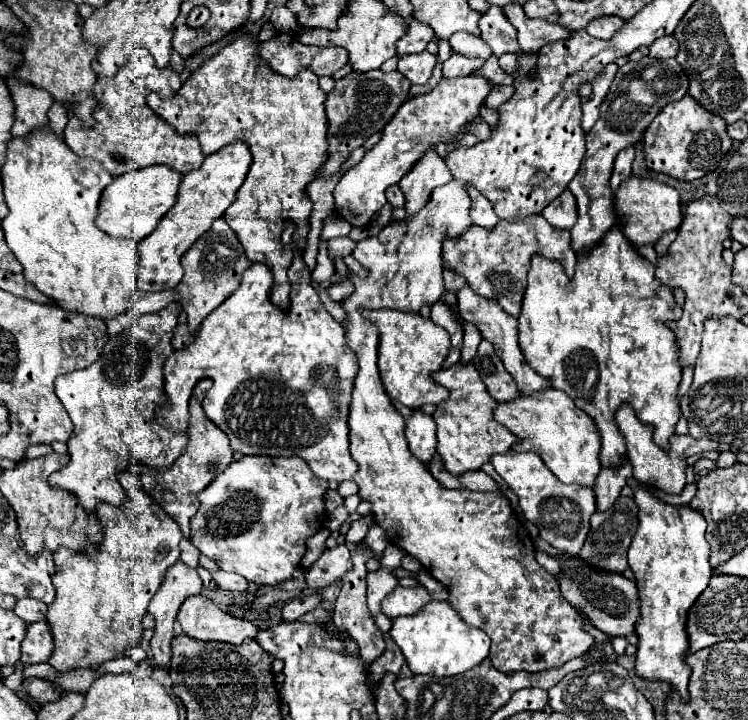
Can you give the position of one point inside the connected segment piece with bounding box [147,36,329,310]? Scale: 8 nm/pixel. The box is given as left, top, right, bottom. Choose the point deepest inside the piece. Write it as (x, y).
(232, 97)

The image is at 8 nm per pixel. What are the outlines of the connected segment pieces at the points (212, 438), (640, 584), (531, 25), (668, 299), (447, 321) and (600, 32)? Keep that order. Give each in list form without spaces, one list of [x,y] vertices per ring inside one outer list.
[[[191,398],[191,418],[189,418],[189,444],[185,452],[175,460],[171,470],[151,470],[143,464],[131,466],[131,472],[139,476],[143,490],[179,524],[185,538],[189,538],[189,520],[195,516],[199,508],[197,494],[207,488],[207,484],[233,462],[233,450],[227,442],[227,436],[203,414],[201,402]]]
[[[633,478],[629,480],[629,486],[635,492],[635,502],[639,506],[639,528],[633,536],[633,542],[627,552],[629,568],[635,574],[635,584],[639,590],[639,602],[641,602],[641,616],[635,624],[635,634],[639,638],[637,642],[637,654],[635,654],[635,674],[651,680],[651,682],[667,682],[671,684],[683,698],[683,702],[689,702],[689,676],[691,668],[685,662],[685,656],[689,652],[689,636],[685,630],[687,622],[687,612],[699,598],[699,594],[705,590],[711,578],[711,566],[707,562],[709,546],[705,542],[705,528],[707,522],[705,518],[691,510],[689,506],[669,506],[661,500],[657,500],[649,488],[643,484],[635,482]]]
[[[507,4],[503,6],[503,14],[515,26],[517,36],[519,36],[519,46],[527,52],[539,52],[539,48],[549,42],[571,38],[569,28],[547,22],[547,20],[531,20],[525,16],[521,6]]]
[[[619,220],[595,250],[577,256],[577,272],[571,280],[563,274],[563,266],[557,262],[547,262],[547,258],[533,258],[529,284],[523,298],[523,310],[519,316],[519,346],[527,364],[539,376],[549,378],[553,388],[569,394],[575,406],[593,418],[601,436],[601,468],[619,466],[619,460],[627,458],[625,438],[615,424],[615,412],[621,404],[629,404],[639,422],[653,426],[653,438],[659,448],[669,448],[669,438],[675,434],[673,426],[681,418],[677,400],[681,384],[681,354],[675,342],[675,334],[665,322],[679,318],[681,308],[675,304],[673,290],[655,280],[655,266],[641,258],[631,242],[627,242]]]
[[[441,302],[433,304],[433,308],[431,308],[431,320],[437,326],[445,328],[449,332],[449,336],[451,336],[451,348],[449,348],[449,354],[447,354],[447,358],[443,362],[443,368],[449,368],[449,366],[453,366],[453,364],[459,362],[461,342],[463,342],[463,326],[461,326],[457,314],[451,308],[443,306]]]
[[[603,16],[603,18],[595,18],[595,22],[589,22],[589,26],[587,26],[585,30],[587,30],[593,38],[609,40],[621,26],[623,26],[623,20],[621,20],[621,18]]]

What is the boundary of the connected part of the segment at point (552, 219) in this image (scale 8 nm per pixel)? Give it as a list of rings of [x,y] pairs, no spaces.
[[[565,190],[559,198],[555,198],[555,202],[551,202],[551,206],[547,206],[547,210],[543,210],[543,218],[555,228],[569,230],[577,222],[577,204],[573,194]]]

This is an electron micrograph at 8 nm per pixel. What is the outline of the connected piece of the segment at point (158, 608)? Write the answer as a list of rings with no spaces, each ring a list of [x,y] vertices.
[[[177,560],[171,568],[167,568],[165,572],[165,580],[161,584],[161,588],[157,590],[157,594],[153,596],[151,604],[149,604],[149,614],[153,614],[155,618],[155,634],[151,638],[151,652],[153,652],[153,660],[157,666],[165,668],[167,662],[171,660],[171,640],[173,640],[173,622],[177,618],[177,612],[181,608],[181,604],[193,596],[199,594],[203,590],[203,582],[197,574],[195,568],[189,568],[187,564],[183,564],[181,560]]]

